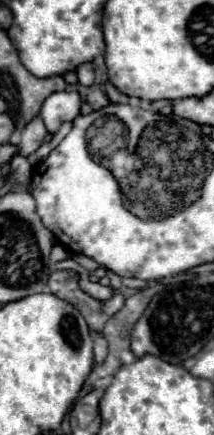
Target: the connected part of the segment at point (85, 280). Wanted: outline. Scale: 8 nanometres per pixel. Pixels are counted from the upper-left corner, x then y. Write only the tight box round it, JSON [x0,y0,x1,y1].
[79,277,113,301]

